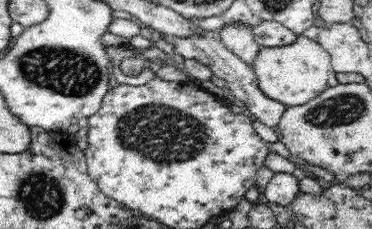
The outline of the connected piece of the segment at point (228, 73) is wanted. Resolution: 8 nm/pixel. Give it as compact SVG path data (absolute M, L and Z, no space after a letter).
M205 31L195 32L190 36L177 37L164 35L163 38L167 42L171 43L173 51L177 55L181 55L185 60L194 59L200 61L201 65L208 67L212 71L212 75L219 77L225 81L226 86L229 87L231 93L237 102L242 102L245 107L249 109L249 113L252 118L261 121L267 125L267 127L274 128L281 119L284 109L286 108L283 104L273 101L265 95L259 89L255 74L253 73L252 66L245 63L238 55L231 53L224 45L217 31Z

